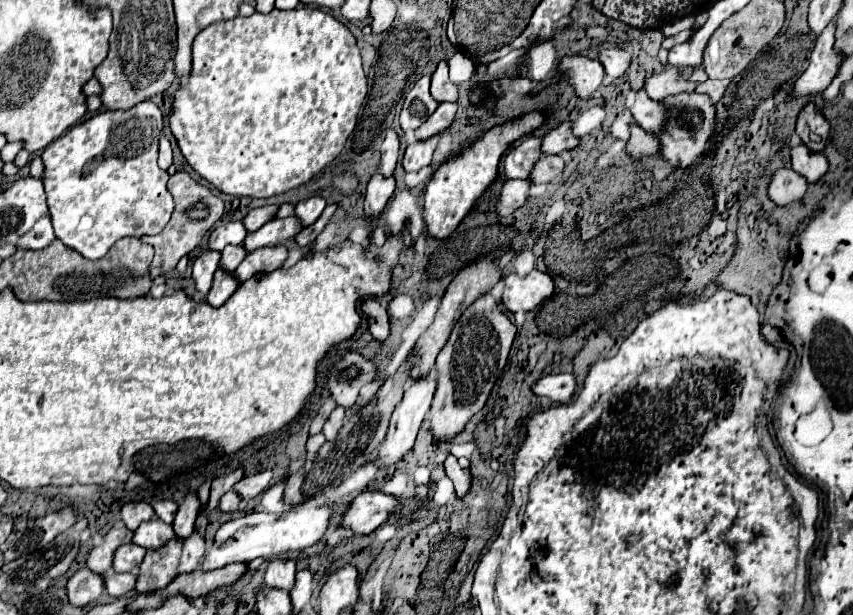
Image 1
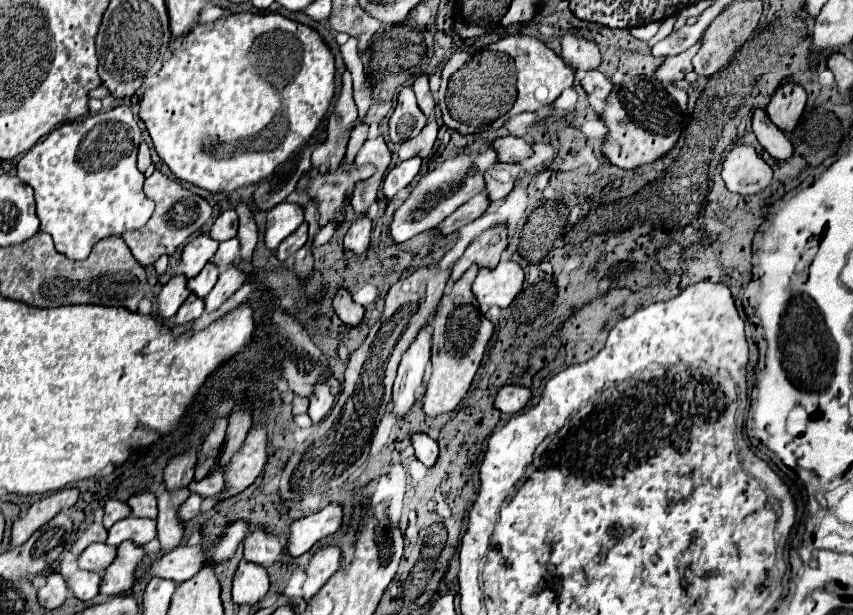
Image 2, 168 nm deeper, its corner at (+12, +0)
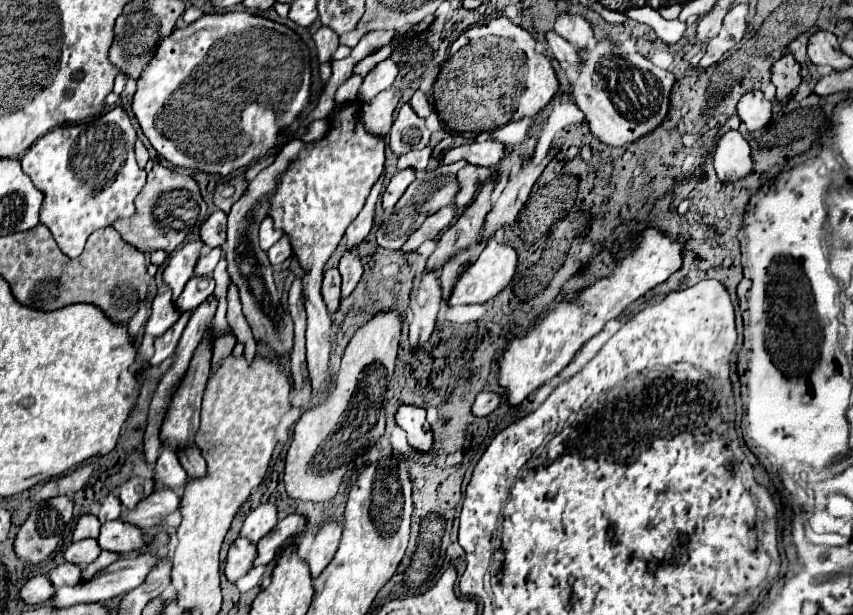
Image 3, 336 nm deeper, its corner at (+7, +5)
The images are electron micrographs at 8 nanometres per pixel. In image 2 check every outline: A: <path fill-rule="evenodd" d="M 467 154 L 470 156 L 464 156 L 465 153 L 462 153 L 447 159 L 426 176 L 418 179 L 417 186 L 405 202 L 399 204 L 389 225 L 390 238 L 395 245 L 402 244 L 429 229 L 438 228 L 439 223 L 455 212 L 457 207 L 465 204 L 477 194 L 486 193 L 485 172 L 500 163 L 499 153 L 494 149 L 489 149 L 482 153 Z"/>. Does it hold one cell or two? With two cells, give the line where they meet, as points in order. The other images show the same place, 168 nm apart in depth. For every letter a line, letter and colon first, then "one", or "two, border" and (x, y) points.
A: one

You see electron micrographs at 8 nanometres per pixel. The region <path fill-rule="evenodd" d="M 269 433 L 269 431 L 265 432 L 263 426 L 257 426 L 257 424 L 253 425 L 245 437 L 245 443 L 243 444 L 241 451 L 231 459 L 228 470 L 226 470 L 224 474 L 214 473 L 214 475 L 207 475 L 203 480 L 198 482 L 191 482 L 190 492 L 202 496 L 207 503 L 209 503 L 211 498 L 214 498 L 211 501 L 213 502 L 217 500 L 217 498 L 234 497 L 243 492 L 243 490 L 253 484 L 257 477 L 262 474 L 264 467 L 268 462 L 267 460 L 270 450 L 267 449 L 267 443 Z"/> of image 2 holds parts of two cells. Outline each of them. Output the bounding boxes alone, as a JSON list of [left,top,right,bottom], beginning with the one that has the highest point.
[[218,424,270,499],[190,473,225,503]]

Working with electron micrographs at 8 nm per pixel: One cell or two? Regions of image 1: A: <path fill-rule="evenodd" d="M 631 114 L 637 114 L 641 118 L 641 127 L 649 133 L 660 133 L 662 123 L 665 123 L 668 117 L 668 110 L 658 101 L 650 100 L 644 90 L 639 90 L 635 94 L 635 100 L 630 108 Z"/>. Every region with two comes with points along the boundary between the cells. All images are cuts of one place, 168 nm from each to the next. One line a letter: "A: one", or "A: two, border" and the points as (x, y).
A: one

